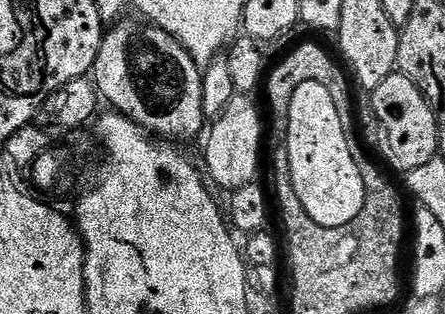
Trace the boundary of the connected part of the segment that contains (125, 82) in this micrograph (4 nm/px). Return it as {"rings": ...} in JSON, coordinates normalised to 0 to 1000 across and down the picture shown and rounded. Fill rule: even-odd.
{"rings":[[[308,57],[258,70],[256,86],[229,115],[225,169],[211,197],[207,248],[220,299],[249,328],[254,350],[285,366],[321,417],[364,449],[436,443],[458,417],[454,360],[454,226],[436,204],[431,182],[369,92]]]}

